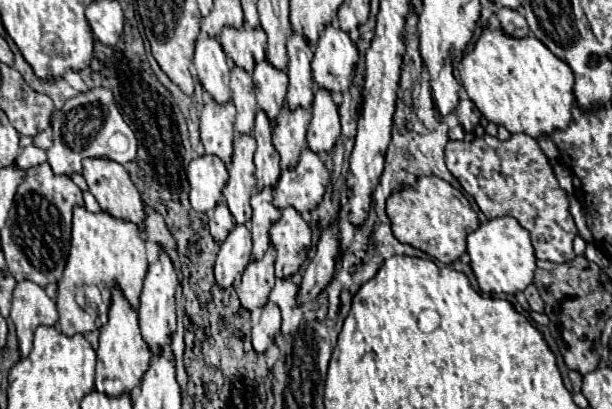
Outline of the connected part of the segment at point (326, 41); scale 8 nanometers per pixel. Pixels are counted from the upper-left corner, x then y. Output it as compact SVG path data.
M335 23L327 25L311 61L315 85L329 93L349 91L357 59L357 47L351 43L349 35L343 33Z

